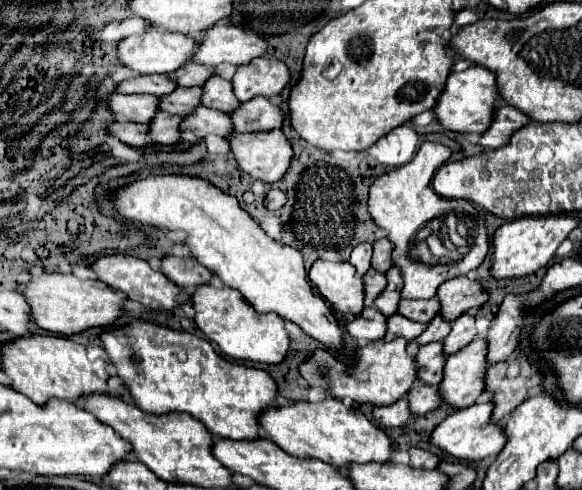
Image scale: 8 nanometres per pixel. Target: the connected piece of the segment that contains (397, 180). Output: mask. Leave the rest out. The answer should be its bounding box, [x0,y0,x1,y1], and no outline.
[368,142,488,322]

